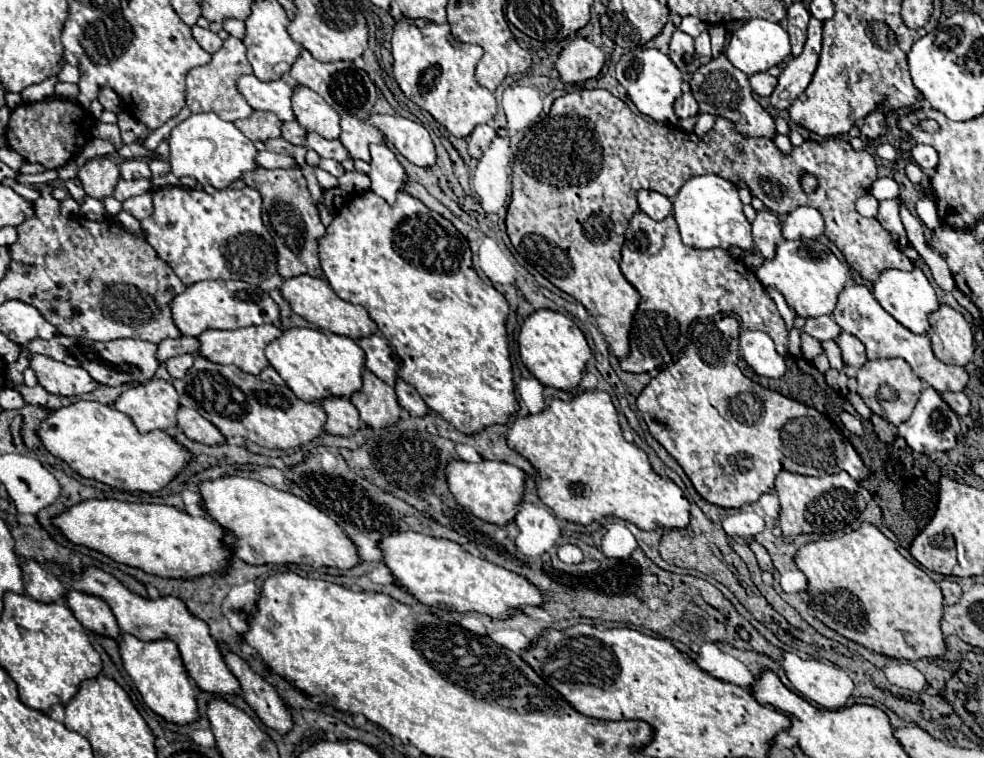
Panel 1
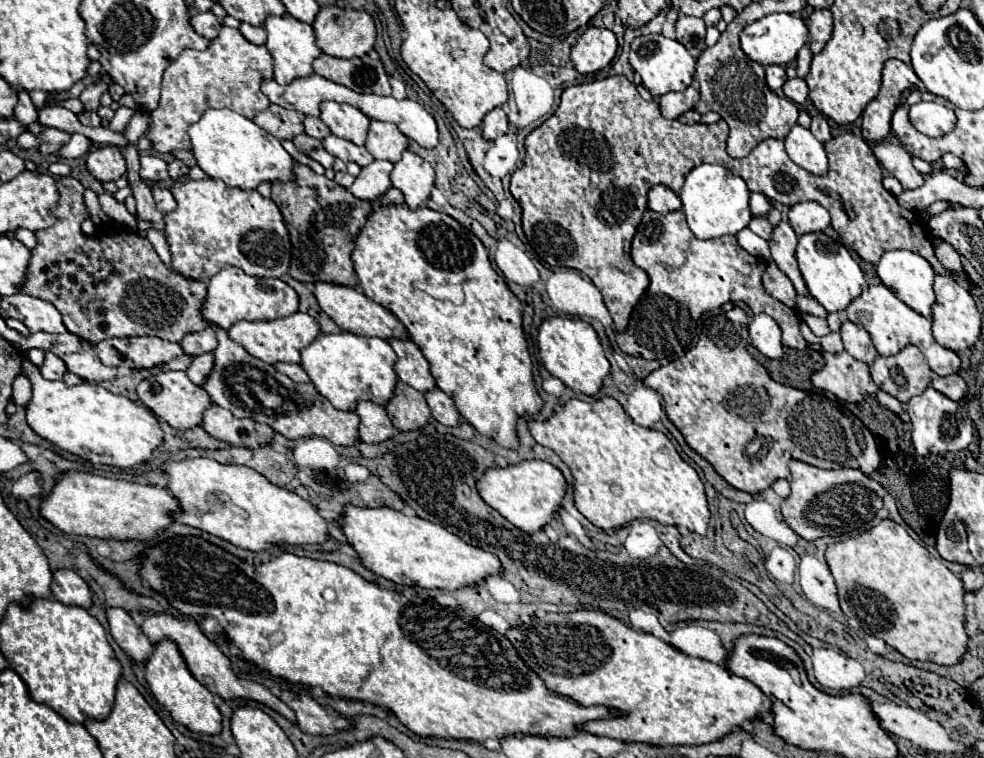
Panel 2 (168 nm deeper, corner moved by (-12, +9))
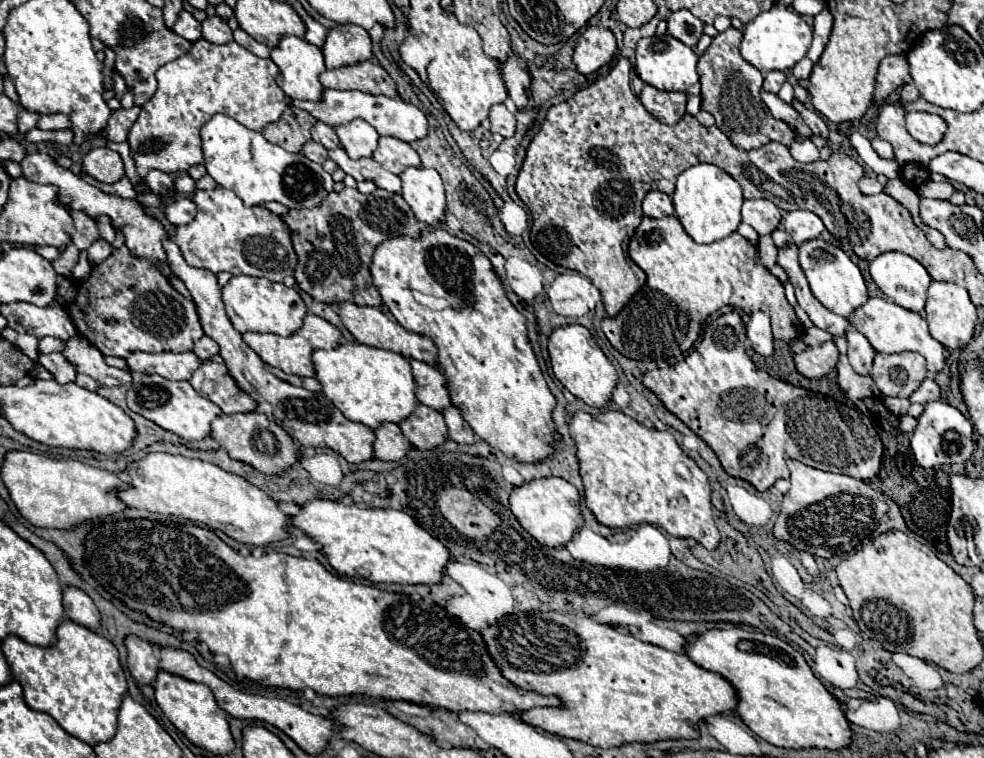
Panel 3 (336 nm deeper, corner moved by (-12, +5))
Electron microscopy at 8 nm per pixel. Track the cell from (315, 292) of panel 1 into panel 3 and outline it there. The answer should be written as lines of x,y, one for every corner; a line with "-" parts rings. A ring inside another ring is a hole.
344,301
344,303
338,305
338,317
344,323
344,327
354,335
354,339
358,343
372,345
372,347
380,347
380,349
388,349
388,351
400,353
404,357
412,357
412,359
418,359
418,361
426,361
426,363
438,367
436,365
436,347
434,347
434,343
428,337
420,335
420,333
406,331
398,321
394,321
390,315
386,317
380,309
366,307
366,305
356,305
352,301

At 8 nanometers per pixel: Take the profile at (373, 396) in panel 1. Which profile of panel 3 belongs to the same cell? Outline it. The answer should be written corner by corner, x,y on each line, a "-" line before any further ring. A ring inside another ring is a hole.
422,403
398,423
404,437
418,449
432,449
446,439
446,425
440,411
426,407

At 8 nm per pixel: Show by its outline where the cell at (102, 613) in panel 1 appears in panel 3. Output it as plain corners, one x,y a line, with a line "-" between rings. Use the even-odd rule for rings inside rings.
128,635
124,639
124,645
128,649
128,669
130,675
144,685
150,685
156,679
158,673
158,657
152,649
152,645
138,635

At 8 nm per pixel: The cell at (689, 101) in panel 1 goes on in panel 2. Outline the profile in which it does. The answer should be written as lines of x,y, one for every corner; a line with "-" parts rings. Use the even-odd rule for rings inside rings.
694,87
658,97
660,113
664,113
664,117
668,117
668,119
678,119
682,113
694,109
696,101
698,101
698,89
694,89

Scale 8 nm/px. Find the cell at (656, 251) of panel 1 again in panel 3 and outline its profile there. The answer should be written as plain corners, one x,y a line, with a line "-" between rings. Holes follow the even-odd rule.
674,215
662,219
644,217
630,241
628,253
644,269
648,277
646,289
640,289
616,319
606,317
602,321
602,331
612,347
628,359
660,361
674,357
676,353
672,351
676,349
686,353
698,339
700,325
724,305
742,307
748,315
754,311
768,313
774,339
790,343
800,337
802,323
784,297
784,285
760,263
758,249
738,233
710,245
700,245
692,241

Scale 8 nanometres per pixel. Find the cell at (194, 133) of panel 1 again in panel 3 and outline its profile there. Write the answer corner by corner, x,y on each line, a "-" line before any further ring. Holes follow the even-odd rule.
214,115
202,129
202,153
208,175
222,185
232,189
246,207
262,205
266,201
278,201
290,209
316,207
332,191
330,173
322,165
310,161
302,153
288,153
280,145
274,145
228,115

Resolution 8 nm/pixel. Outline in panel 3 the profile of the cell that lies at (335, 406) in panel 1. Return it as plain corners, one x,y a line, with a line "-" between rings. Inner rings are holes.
380,423
378,429
374,429
376,441
374,441
374,457
384,459
384,461
396,461
406,455
406,451
412,447
400,427
396,423

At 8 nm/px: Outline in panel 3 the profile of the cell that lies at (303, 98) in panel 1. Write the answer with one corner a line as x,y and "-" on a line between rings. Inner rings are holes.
354,119
346,125
338,125
334,127
342,147
346,149
346,153
352,159
360,159
360,157
372,157
376,145
378,145
378,131
368,125
362,119

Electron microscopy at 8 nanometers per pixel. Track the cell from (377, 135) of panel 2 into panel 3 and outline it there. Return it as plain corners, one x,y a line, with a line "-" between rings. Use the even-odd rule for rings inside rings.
380,137
378,147
374,151
374,161
378,161
384,169
394,175
400,175
406,167
420,167
418,153
404,141
394,137

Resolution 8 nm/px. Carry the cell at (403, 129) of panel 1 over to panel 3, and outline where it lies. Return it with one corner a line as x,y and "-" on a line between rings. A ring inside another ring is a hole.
324,89
320,101
298,101
298,99
292,101
290,99
288,103
290,103
290,107
300,107
300,109
308,111
312,117
316,117
318,121
322,121
326,125
332,125
332,127
360,117
360,119
368,121
380,135
390,135
390,137
396,137
396,139
406,141
406,143
424,139
428,135
426,115
418,107
402,101
400,97
390,99
390,97
384,97
384,95
370,95
370,93
362,93
362,91

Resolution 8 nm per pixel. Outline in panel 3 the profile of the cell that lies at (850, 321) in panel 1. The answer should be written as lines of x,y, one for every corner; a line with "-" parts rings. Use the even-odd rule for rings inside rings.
870,297
862,307
858,307
848,321
870,341
870,345
878,351
878,353
902,353
902,351
916,351
920,355
924,355
924,359
928,361
928,371
930,373
938,373
944,369
946,365
946,357
944,357
944,347
934,341
928,333
928,323
918,315
912,313
900,305
896,305
890,299
882,299
882,297

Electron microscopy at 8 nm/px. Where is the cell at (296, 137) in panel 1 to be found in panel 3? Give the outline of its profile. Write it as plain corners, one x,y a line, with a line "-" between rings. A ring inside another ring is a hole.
316,123
310,133
312,133
312,139
314,139
316,143
322,143
326,149
336,149
336,147
340,147
340,139
338,139
338,135
334,133
334,129
332,129
330,125

